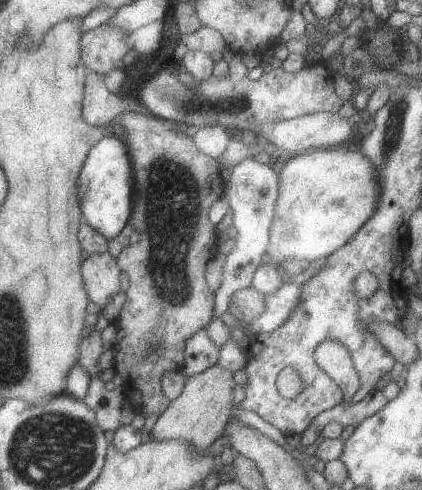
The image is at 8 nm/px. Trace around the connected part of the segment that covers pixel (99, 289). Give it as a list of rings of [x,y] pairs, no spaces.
[[[109,251],[87,255],[84,264],[90,298],[105,307],[120,292],[120,265]]]

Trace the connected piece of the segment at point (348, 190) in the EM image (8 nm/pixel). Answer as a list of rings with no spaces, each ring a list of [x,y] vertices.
[[[355,144],[338,146],[334,150],[318,149],[279,160],[279,197],[271,224],[266,254],[281,264],[284,259],[304,259],[315,262],[328,258],[342,248],[366,224],[379,205],[381,186],[373,162]]]

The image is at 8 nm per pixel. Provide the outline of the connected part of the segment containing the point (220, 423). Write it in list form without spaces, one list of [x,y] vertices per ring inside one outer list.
[[[216,363],[204,372],[189,376],[185,380],[182,394],[176,400],[169,401],[167,409],[157,418],[151,431],[153,438],[159,441],[182,439],[199,451],[208,452],[211,444],[223,436],[225,426],[235,409],[233,398],[236,383],[233,374]]]

